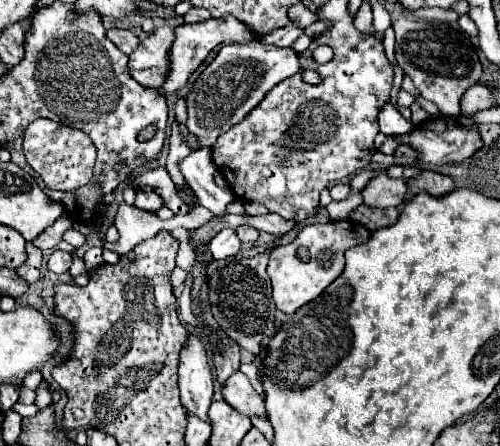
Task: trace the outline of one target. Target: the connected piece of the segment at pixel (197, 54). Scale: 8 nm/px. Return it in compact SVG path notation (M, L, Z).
M221 17L221 19L209 19L203 23L183 23L175 27L175 41L171 45L169 51L169 73L161 85L161 91L165 95L177 93L179 89L183 89L187 85L187 79L191 77L191 73L205 61L205 57L217 47L217 45L229 45L229 43L247 43L255 39L253 31L249 27L245 27L241 21L237 21L235 17Z

